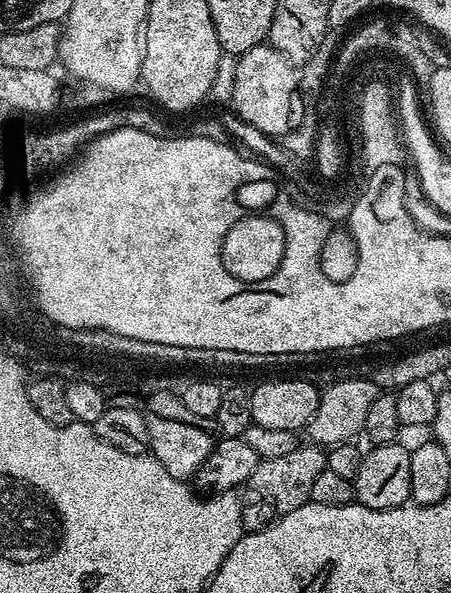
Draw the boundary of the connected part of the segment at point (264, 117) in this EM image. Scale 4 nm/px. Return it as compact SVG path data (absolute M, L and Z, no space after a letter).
M261 44L250 48L245 54L239 55L236 60L236 71L234 72L234 92L232 93L232 101L230 103L231 109L236 109L236 114L244 122L249 122L256 130L261 130L264 134L276 134L276 136L283 136L294 125L294 119L301 113L302 109L302 95L297 87L298 70L295 65L290 61L289 55L282 50L276 50L271 44Z

